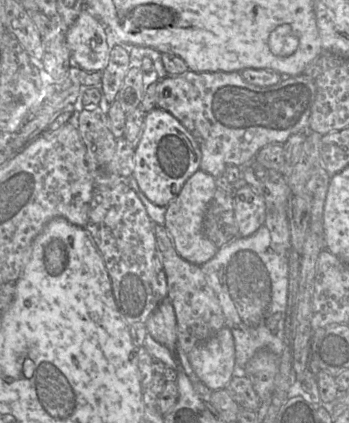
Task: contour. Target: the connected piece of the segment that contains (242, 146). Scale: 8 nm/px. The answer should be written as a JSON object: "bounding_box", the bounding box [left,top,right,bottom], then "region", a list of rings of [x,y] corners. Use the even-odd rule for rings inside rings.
{"bounding_box":[157,70,316,178],"region":[[[187,70],[179,75],[167,75],[165,78],[157,82],[157,107],[171,113],[177,118],[180,123],[192,134],[197,141],[201,151],[200,169],[206,173],[209,173],[214,178],[224,175],[225,168],[228,165],[234,164],[236,166],[245,166],[251,162],[256,153],[264,146],[271,143],[283,144],[289,138],[290,135],[298,132],[307,132],[309,128],[309,118],[311,114],[311,108],[316,95],[316,85],[314,79],[306,76],[305,74],[295,76],[282,76],[282,79],[271,86],[255,86],[247,83],[239,72],[193,72]]]}

